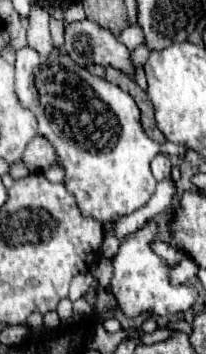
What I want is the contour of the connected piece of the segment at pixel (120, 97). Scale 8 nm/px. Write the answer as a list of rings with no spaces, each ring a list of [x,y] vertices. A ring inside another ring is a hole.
[[[30,46],[16,50],[16,92],[24,108],[28,108],[38,120],[38,134],[42,134],[54,148],[58,166],[64,168],[64,186],[76,198],[80,212],[88,218],[98,220],[100,224],[108,224],[118,220],[134,210],[142,208],[156,190],[156,178],[150,172],[150,160],[158,153],[183,156],[188,148],[182,144],[174,144],[166,140],[156,144],[150,140],[140,124],[140,110],[134,98],[110,84],[96,74],[90,74],[86,68],[78,66],[68,54],[48,54],[42,56]]]

